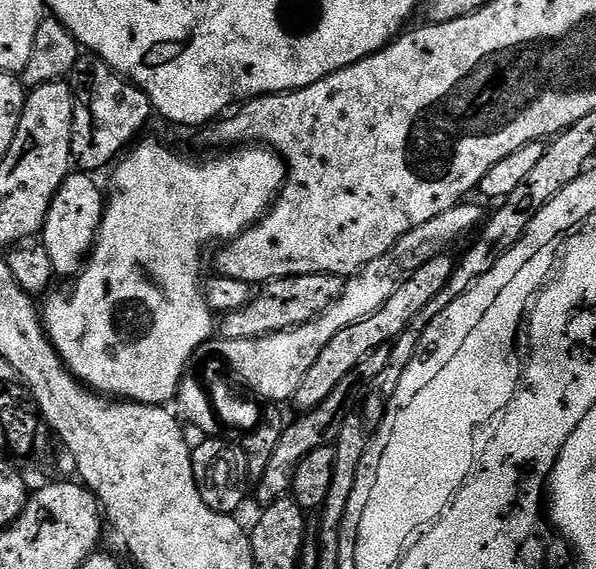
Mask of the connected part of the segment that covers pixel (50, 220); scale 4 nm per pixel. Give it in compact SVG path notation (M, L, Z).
M84 171L70 172L59 187L55 199L51 199L45 228L41 230L39 239L47 247L47 255L51 255L53 271L58 278L76 278L97 242L97 232L107 204L106 194L104 192L101 194L97 179L96 176Z

